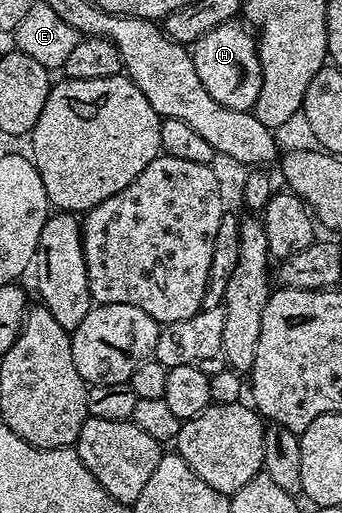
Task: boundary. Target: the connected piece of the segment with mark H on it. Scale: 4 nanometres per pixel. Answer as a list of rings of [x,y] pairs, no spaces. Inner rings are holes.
[[[242,20],[226,21],[213,31],[201,35],[190,50],[193,59],[193,67],[197,67],[197,75],[204,85],[205,91],[230,109],[244,111],[254,110],[257,103],[257,95],[261,91],[263,82],[263,68],[259,62],[259,47],[257,37],[242,25]]]

